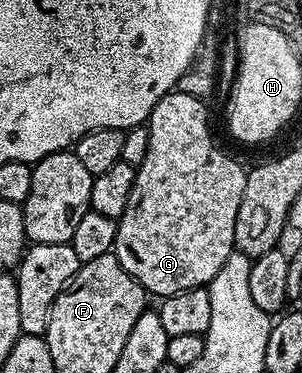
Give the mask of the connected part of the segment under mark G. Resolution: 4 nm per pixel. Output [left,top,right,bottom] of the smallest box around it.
[112,92,247,296]

